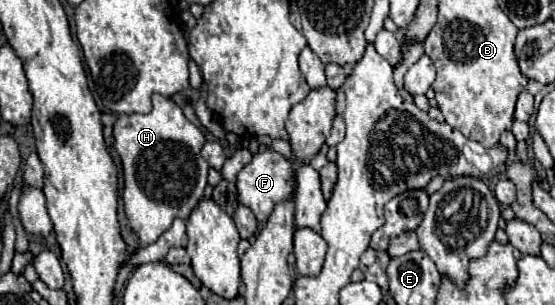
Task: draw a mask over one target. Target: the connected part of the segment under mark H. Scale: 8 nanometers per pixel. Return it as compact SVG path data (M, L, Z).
M153 95L153 109L147 115L119 115L113 125L115 135L115 149L123 163L123 177L125 177L125 189L123 189L123 207L125 215L133 227L133 231L141 239L141 247L153 243L169 225L173 219L187 219L193 207L203 197L203 189L207 185L207 161L201 157L201 145L205 143L205 137L201 129L197 129L189 119L185 119L183 111L163 95Z

